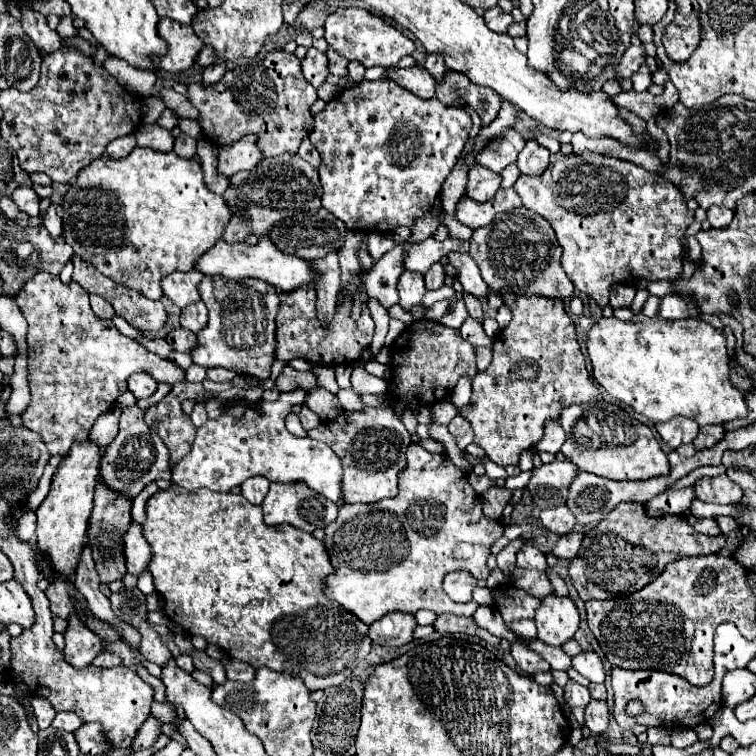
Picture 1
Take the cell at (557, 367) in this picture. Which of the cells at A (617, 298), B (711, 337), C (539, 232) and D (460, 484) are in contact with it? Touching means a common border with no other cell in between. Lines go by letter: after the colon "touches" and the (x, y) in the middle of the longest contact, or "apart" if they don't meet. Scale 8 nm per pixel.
A: apart
B: touches (597, 385)
C: touches (530, 294)
D: apart

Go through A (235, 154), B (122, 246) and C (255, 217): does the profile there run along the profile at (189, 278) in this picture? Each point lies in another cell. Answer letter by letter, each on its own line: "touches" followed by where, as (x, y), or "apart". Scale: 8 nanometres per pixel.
A: apart
B: touches (167, 274)
C: apart

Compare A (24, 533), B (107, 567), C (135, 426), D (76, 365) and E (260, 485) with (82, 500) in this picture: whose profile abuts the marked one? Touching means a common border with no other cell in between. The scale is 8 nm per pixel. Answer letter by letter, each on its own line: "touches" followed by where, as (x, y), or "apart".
A: touches (36, 526)
B: touches (91, 511)
C: touches (98, 465)
D: touches (73, 444)
E: apart

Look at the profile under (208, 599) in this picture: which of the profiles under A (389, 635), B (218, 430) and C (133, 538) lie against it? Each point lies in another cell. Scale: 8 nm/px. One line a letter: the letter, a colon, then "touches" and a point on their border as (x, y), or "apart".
A: touches (367, 636)
B: touches (200, 488)
C: touches (147, 543)

